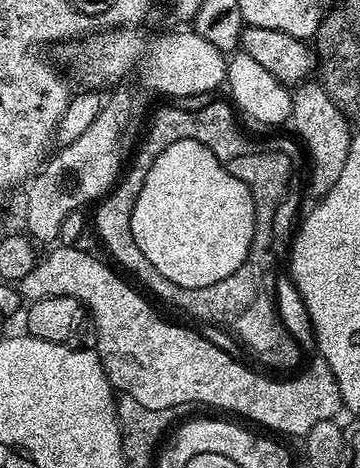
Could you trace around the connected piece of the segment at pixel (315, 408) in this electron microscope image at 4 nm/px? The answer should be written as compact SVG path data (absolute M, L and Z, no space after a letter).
M75 245L52 247L45 253L48 254L45 257L43 254L37 260L34 271L30 271L30 275L26 275L18 283L23 300L31 303L38 299L50 299L54 295L70 295L78 299L90 314L90 321L96 324L96 333L100 338L97 339L96 345L94 344L94 349L100 354L100 361L113 390L138 400L143 407L169 409L179 401L212 401L213 410L229 409L232 413L241 413L268 429L289 433L296 439L303 438L304 434L310 431L310 427L314 427L314 423L333 420L337 416L336 412L341 412L338 382L323 357L313 356L312 366L293 381L271 381L270 378L247 369L242 362L235 361L226 350L219 349L202 334L195 333L184 325L171 325L166 318L159 317L155 307L151 305L153 302L139 288L131 289L123 281L125 278L107 260L86 255L86 251L78 251Z

